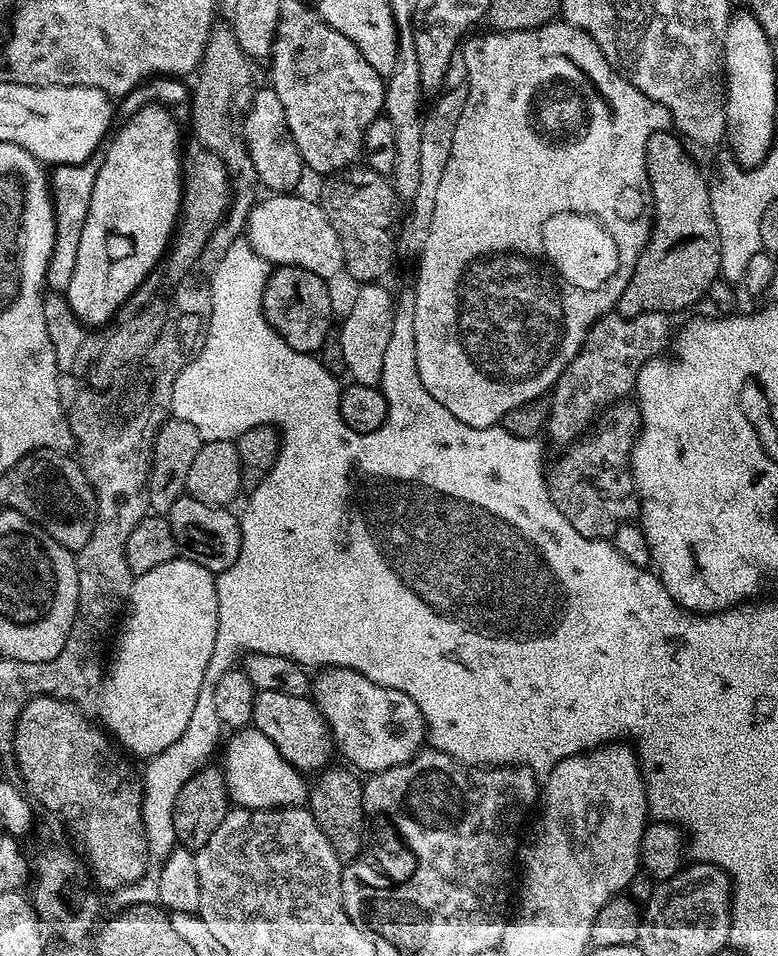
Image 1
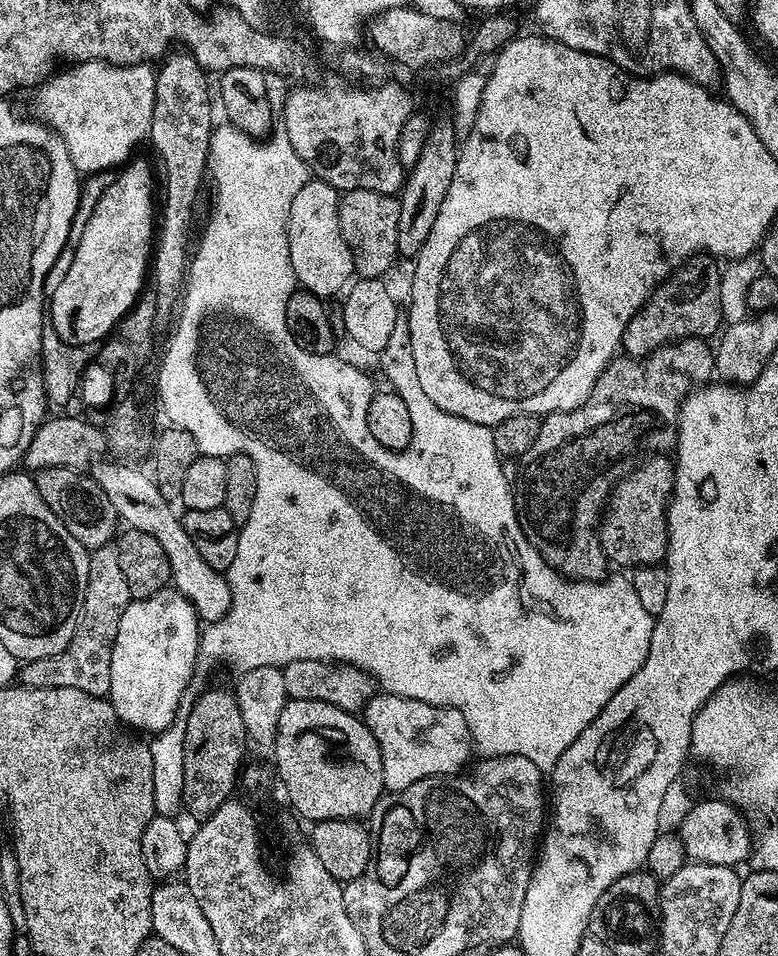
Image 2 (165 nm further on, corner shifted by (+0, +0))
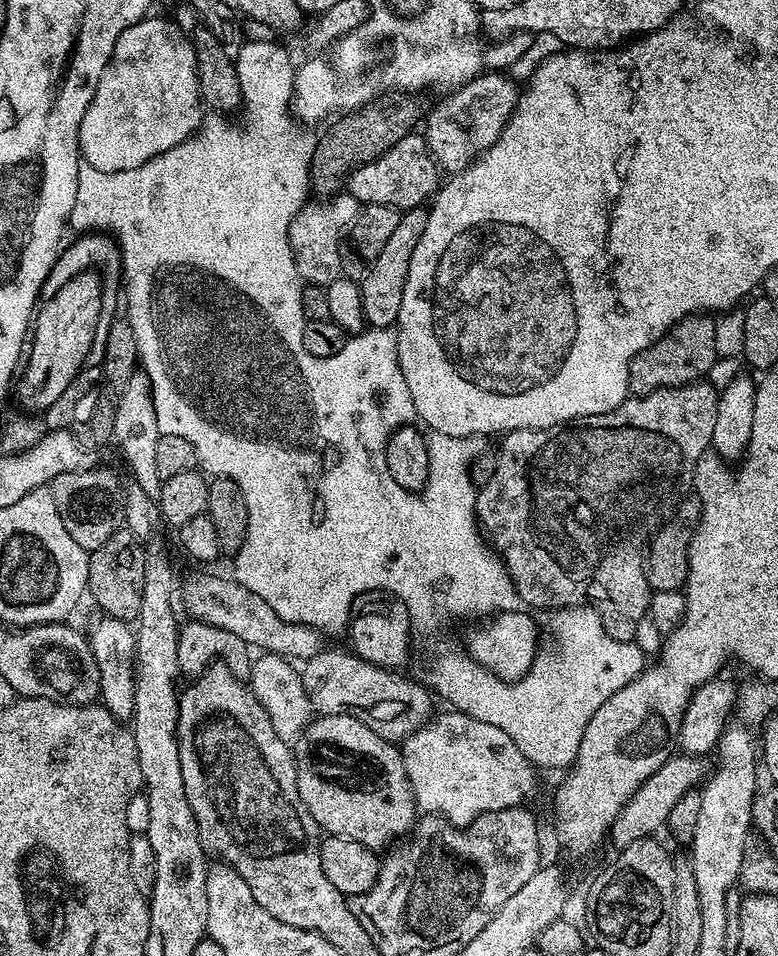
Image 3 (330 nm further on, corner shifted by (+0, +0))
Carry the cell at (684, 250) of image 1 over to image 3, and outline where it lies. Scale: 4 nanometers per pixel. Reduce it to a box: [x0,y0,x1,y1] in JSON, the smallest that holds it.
[628,314,717,396]

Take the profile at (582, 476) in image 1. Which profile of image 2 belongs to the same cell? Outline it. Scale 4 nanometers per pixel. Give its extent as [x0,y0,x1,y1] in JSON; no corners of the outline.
[600,455,676,570]

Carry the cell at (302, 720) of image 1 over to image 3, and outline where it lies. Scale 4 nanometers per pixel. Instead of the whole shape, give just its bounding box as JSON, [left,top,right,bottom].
[294,714,418,850]

